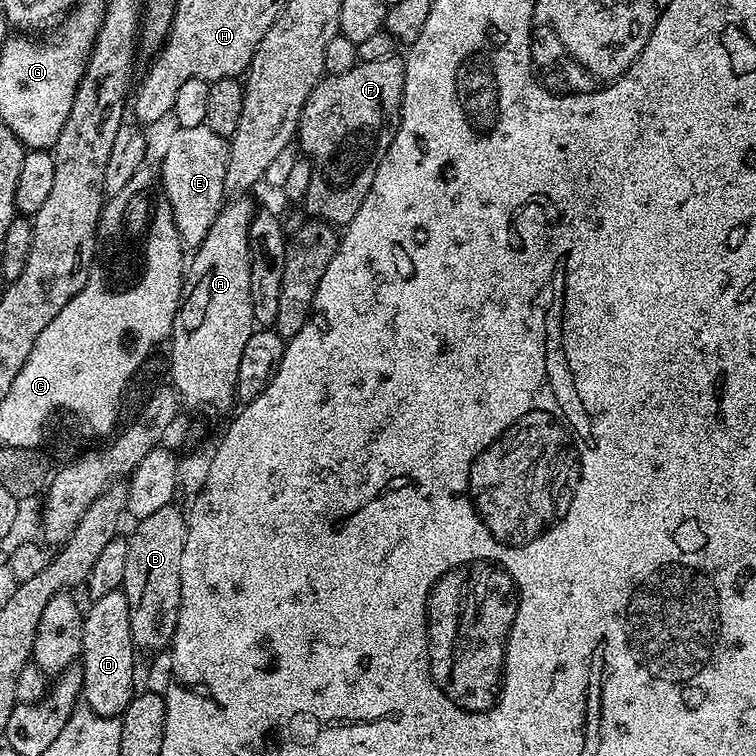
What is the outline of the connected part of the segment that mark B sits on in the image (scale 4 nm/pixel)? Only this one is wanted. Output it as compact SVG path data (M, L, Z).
M169 506L142 518L127 537L126 578L122 590L130 602L130 634L141 653L163 653L176 633L175 617L180 607L182 550L186 546L188 522L183 511Z

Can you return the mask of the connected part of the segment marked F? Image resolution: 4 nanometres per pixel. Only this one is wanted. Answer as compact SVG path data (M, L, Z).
M396 54L378 62L360 60L350 70L346 70L346 74L325 75L318 86L314 86L300 115L298 129L299 151L309 156L305 157L312 166L310 186L302 201L303 207L308 207L309 217L333 226L347 226L354 214L358 214L358 206L362 206L366 194L370 194L374 174L386 150L390 150L390 142L394 142L403 101L404 60Z

